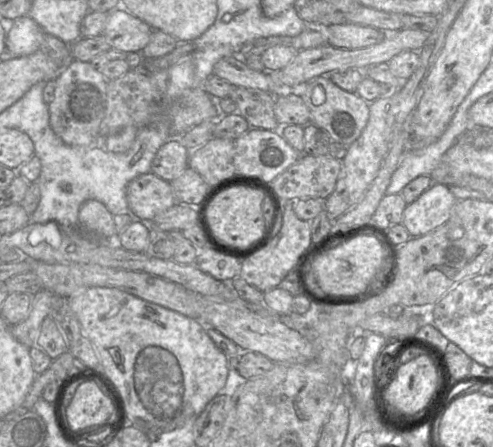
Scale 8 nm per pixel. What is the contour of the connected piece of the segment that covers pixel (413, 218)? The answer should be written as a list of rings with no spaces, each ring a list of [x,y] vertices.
[[[433,182],[415,201],[407,204],[401,223],[406,227],[411,237],[425,235],[449,219],[452,207],[456,201],[457,198],[448,185]]]

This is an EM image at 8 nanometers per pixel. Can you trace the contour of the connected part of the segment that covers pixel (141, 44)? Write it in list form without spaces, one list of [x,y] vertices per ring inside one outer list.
[[[114,9],[109,12],[103,35],[112,49],[141,52],[149,43],[153,28],[129,11]]]

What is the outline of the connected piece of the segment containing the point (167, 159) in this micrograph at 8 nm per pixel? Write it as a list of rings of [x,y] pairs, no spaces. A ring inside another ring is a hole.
[[[170,138],[157,151],[151,166],[151,172],[171,182],[188,167],[190,151],[178,138]]]

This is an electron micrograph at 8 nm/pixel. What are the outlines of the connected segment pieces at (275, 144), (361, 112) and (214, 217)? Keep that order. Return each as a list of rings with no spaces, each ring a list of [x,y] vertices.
[[[250,128],[235,141],[235,154],[233,166],[235,173],[232,176],[245,178],[251,181],[269,185],[276,177],[295,164],[301,157],[301,153],[294,149],[281,135],[278,130],[267,130],[261,128]]]
[[[318,76],[300,89],[287,89],[302,97],[310,112],[310,123],[327,131],[334,142],[351,145],[362,133],[369,120],[370,103],[356,92],[337,86],[329,77]]]
[[[244,186],[231,187],[218,194],[209,204],[206,212],[207,223],[213,236],[225,247],[245,251],[262,235],[265,223],[265,209],[262,200],[265,194],[260,189]]]

